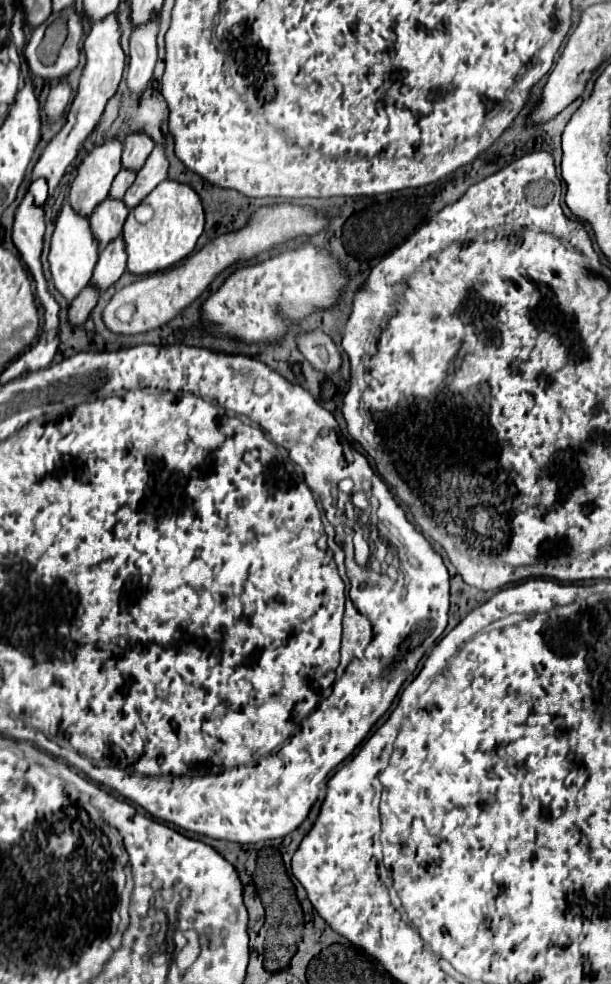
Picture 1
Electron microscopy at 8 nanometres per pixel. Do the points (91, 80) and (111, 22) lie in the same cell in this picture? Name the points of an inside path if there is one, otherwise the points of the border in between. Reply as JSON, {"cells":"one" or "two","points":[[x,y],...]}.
{"cells":"one","points":[[105,54]]}

